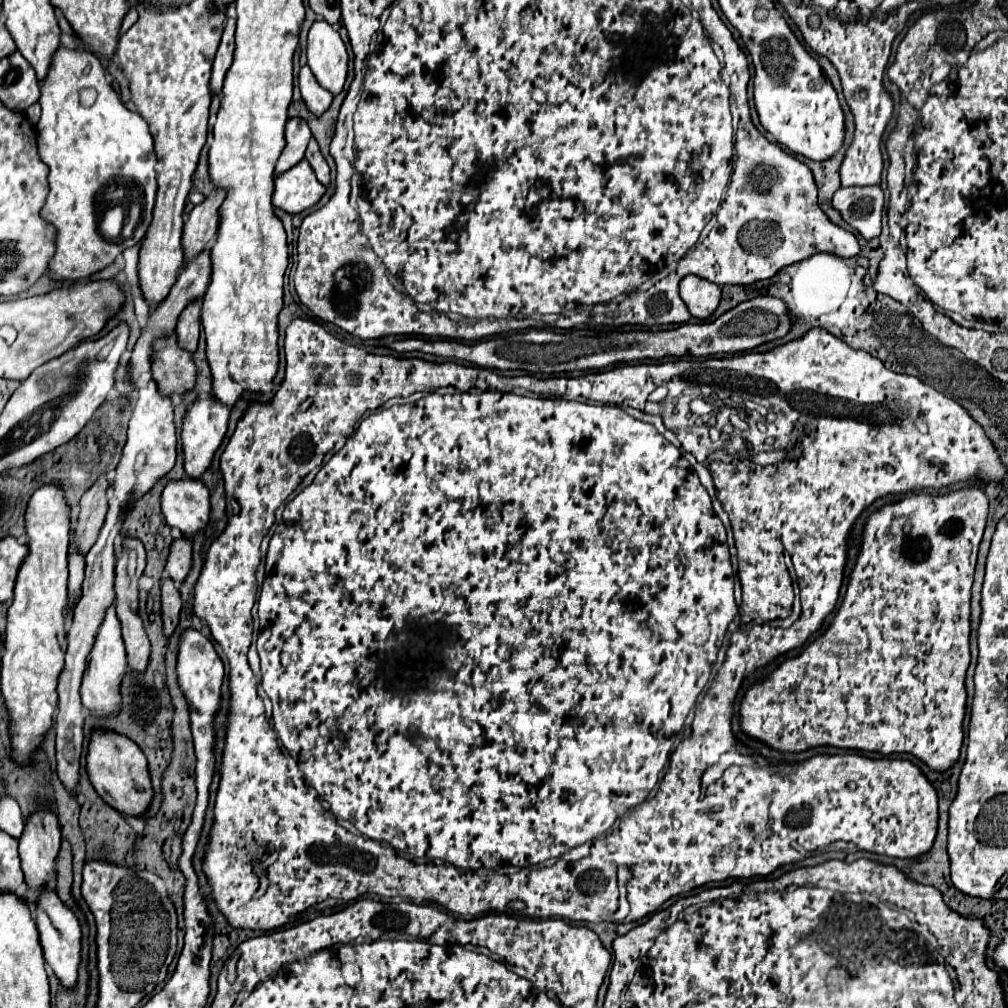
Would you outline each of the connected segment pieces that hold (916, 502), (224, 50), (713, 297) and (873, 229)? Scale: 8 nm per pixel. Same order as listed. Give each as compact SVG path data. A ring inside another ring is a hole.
M980 487L952 491L950 495L926 495L926 493L914 495L912 493L912 495L906 495L902 501L892 503L892 505L884 505L880 511L872 513L866 521L862 549L860 549L856 567L850 575L852 583L848 583L844 603L838 609L840 617L836 615L832 625L824 631L826 637L820 635L818 639L814 639L798 657L786 659L774 673L770 673L766 677L766 681L760 681L760 683L752 685L750 691L746 691L746 695L742 699L742 709L740 709L742 731L754 739L768 743L774 749L780 749L780 751L804 751L804 749L818 747L818 745L832 745L832 747L854 749L854 751L856 751L856 747L868 747L868 751L878 751L884 755L912 753L918 759L926 761L930 765L930 769L946 771L958 759L960 745L964 739L964 735L962 735L962 721L964 721L964 709L966 709L964 707L966 705L964 677L966 677L966 669L970 665L970 647L968 647L970 587L972 587L972 579L974 579L978 545L982 541L982 533L986 527L986 515L988 515L988 497L984 495L984 491ZM886 575L888 575L888 583L892 585L892 589L884 587Z
M228 17L226 19L226 27L224 27L224 35L222 35L222 43L218 47L216 59L214 59L214 67L212 67L212 81L210 81L210 89L214 93L222 91L222 83L224 83L224 75L232 63L232 55L234 55L234 25L236 19Z
M686 275L680 281L680 297L696 319L708 319L720 303L720 287L696 275Z
M880 185L840 187L832 197L832 205L864 239L874 239L880 235L884 207L884 191Z

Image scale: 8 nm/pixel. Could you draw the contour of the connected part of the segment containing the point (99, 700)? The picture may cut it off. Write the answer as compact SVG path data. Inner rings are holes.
M110 605L106 609L106 615L102 619L102 625L98 629L94 647L88 655L88 665L84 671L84 679L82 679L82 705L86 705L92 713L96 715L108 715L108 713L116 713L120 709L120 679L126 671L126 649L124 649L124 641L122 641L122 633L120 633L120 621L116 617L114 605Z

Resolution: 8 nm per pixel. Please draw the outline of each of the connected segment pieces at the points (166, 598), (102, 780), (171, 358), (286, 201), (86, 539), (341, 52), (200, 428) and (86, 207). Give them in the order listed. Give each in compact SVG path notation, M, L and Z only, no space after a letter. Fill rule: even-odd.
M162 579L162 621L164 621L164 635L168 637L174 627L178 625L178 615L180 615L180 607L182 607L182 601L180 601L180 593L174 585L172 579Z
M104 729L92 731L86 753L86 771L98 795L116 811L128 815L142 815L148 809L152 801L148 765L142 749L136 743L132 743L132 739L118 735L116 731L104 731Z
M176 335L154 343L152 361L152 375L160 383L164 395L178 397L194 387L196 365L188 351L176 347Z
M302 159L296 167L290 167L282 175L276 175L274 187L274 205L292 215L316 205L326 191L306 159Z
M100 477L80 499L80 513L76 519L72 541L76 543L76 547L82 555L86 555L90 551L90 547L96 541L96 535L104 523L104 517L108 511L108 497L106 497L108 487L110 487L110 483L106 481L106 477Z
M316 21L308 33L308 65L322 87L338 95L348 73L348 53L340 33L326 21Z
M212 393L204 399L196 399L184 413L184 421L182 421L182 449L184 449L184 469L188 477L200 477L212 463L212 457L216 453L216 449L220 447L224 435L226 435L226 427L228 427L228 415L230 409L228 405L220 403Z
M60 45L54 53L48 75L44 81L40 81L40 91L42 117L36 125L38 153L50 167L50 193L42 209L42 217L54 223L58 229L56 255L52 257L50 271L54 273L54 279L78 281L108 267L118 253L130 245L136 245L144 237L152 221L152 209L158 191L154 169L158 159L148 123L120 101L106 79L106 71L100 59L94 53ZM86 65L92 65L88 75L82 73ZM82 87L94 87L98 91L98 99L92 107L84 107L80 103L78 91ZM114 179L134 179L140 185L144 203L140 225L136 225L134 235L124 241L104 239L98 231L94 211L96 197Z

